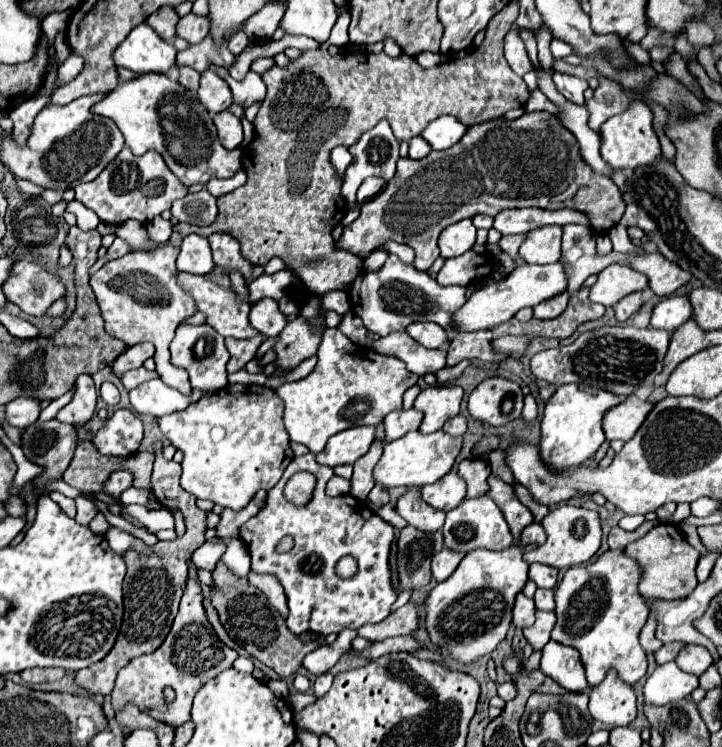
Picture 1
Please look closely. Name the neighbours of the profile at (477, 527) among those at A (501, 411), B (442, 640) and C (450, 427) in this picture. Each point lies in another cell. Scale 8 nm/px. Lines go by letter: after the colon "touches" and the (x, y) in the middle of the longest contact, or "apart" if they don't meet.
A: apart
B: touches (490, 549)
C: apart

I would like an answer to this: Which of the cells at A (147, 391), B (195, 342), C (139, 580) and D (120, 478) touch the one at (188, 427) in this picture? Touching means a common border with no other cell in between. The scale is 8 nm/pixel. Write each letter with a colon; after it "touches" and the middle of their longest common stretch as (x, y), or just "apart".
A: touches (177, 411)
B: touches (215, 391)
C: touches (183, 487)
D: apart

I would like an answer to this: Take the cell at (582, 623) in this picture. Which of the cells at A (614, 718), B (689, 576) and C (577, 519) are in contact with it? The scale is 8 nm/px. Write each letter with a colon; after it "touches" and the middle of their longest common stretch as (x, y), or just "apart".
A: touches (616, 676)
B: touches (639, 569)
C: touches (577, 565)

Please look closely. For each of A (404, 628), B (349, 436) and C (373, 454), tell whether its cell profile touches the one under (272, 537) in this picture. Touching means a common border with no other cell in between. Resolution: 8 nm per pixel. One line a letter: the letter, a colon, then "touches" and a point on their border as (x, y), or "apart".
A: touches (375, 622)
B: touches (322, 463)
C: touches (357, 498)

